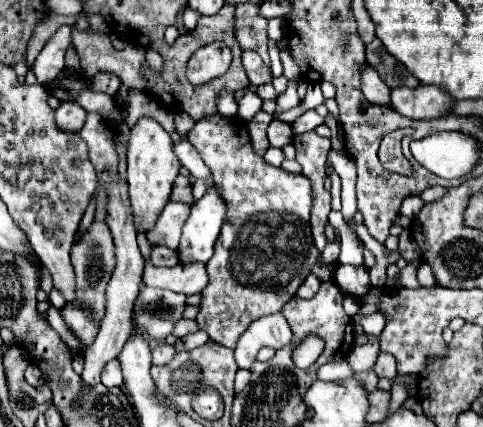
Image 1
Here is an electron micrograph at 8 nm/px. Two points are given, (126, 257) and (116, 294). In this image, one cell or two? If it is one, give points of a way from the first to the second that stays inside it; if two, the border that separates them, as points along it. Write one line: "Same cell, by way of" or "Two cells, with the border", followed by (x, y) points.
Same cell, by way of (122, 278)

